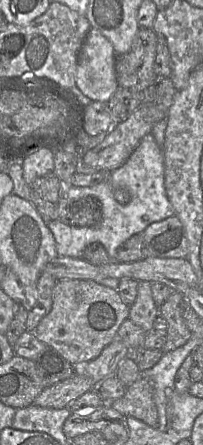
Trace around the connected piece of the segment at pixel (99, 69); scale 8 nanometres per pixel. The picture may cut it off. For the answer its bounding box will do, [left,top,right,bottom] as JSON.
[76,27,116,102]

